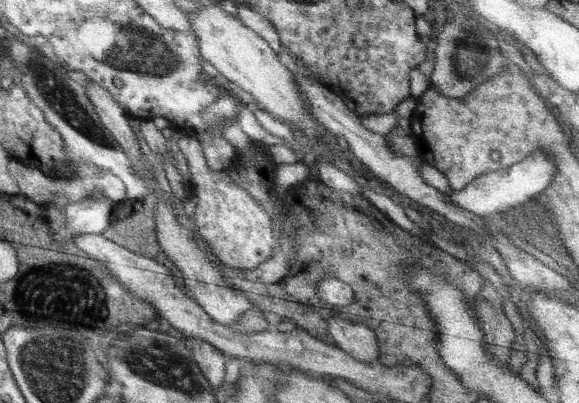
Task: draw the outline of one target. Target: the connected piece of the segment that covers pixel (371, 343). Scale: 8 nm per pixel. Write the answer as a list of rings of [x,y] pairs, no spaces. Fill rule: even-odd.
[[[329,318],[327,323],[329,336],[334,337],[337,347],[346,351],[351,358],[363,363],[378,361],[378,343],[372,329],[369,329],[366,325],[354,324],[340,318]]]

